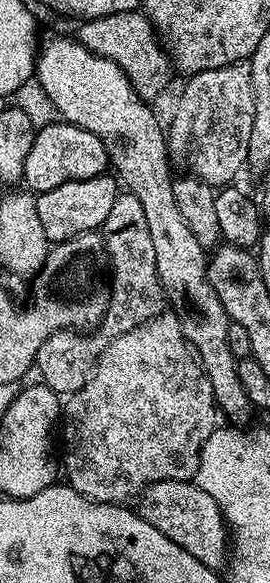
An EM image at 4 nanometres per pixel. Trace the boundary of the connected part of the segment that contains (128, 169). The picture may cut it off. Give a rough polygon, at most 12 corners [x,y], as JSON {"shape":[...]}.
{"shape":[[54,36],[36,77],[140,198],[156,274],[231,425],[230,315],[172,194],[164,124],[116,62]]}

